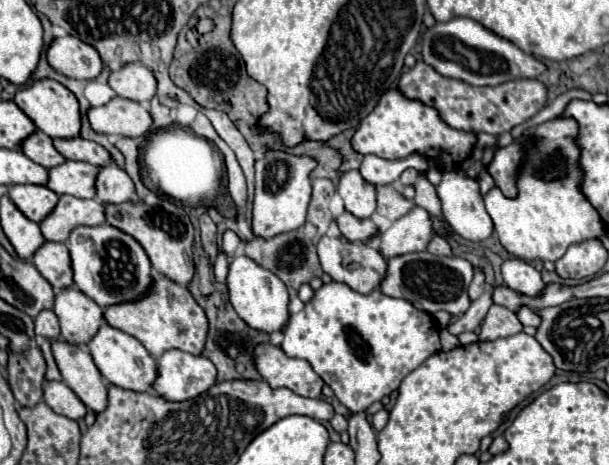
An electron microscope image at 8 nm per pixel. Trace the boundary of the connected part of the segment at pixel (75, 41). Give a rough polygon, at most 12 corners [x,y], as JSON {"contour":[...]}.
{"contour":[[74,36],[54,38],[46,58],[68,78],[102,70],[98,52]]}

